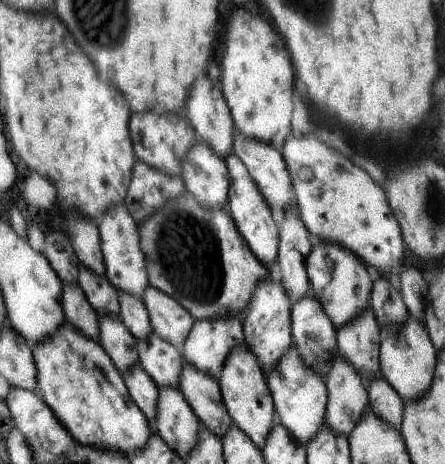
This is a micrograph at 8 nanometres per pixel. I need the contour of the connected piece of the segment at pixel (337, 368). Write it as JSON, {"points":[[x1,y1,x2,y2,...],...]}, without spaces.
{"points":[[338,353,324,379,327,390,325,427,347,439,368,409,365,380]]}

